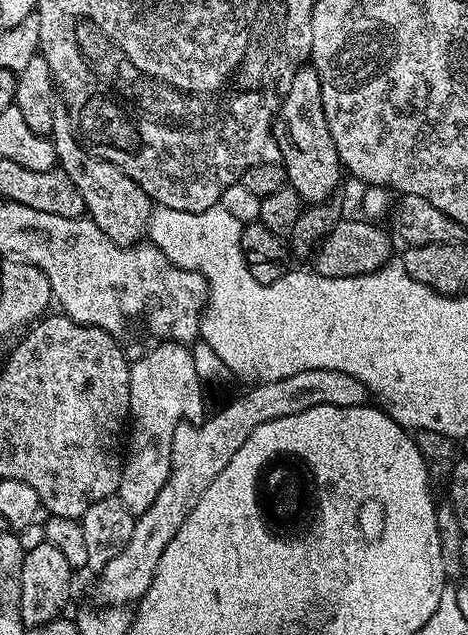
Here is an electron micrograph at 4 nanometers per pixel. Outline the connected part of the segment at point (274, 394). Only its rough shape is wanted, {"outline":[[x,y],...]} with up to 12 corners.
{"outline":[[299,371],[179,423],[172,467],[97,574],[103,606],[145,595],[212,479],[260,423],[368,401],[344,371]]}

